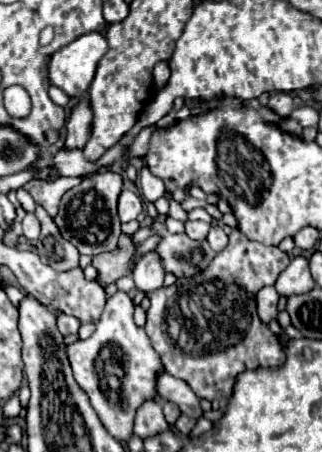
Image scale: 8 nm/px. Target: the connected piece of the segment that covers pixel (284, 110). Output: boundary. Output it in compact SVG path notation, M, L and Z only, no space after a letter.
M273 93L269 99L269 109L273 109L279 117L289 117L295 107L289 93Z

